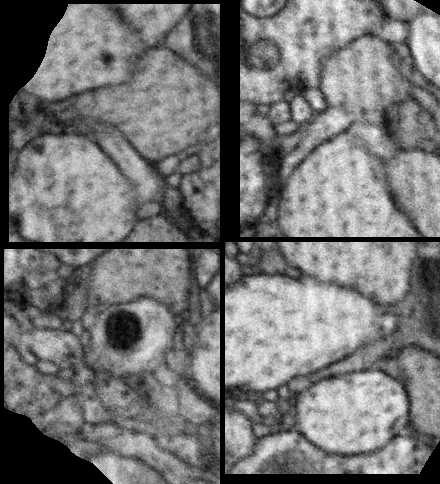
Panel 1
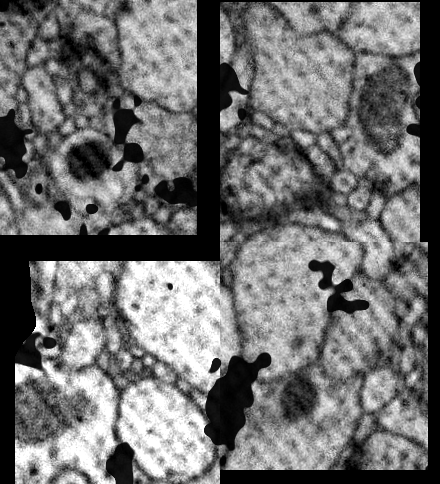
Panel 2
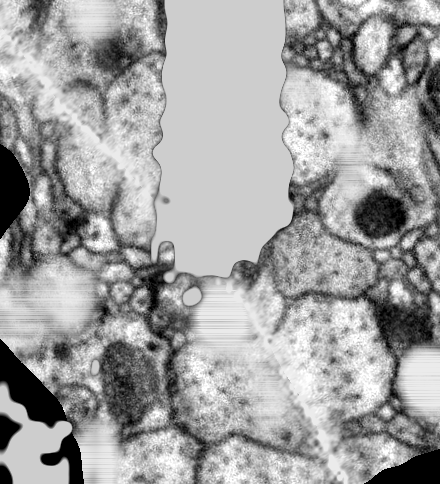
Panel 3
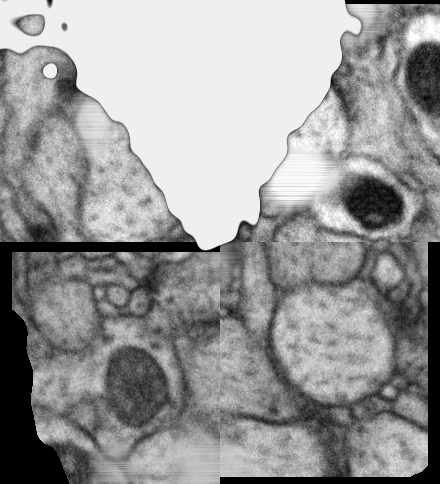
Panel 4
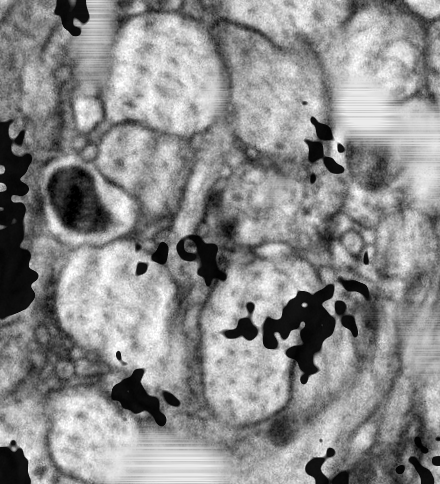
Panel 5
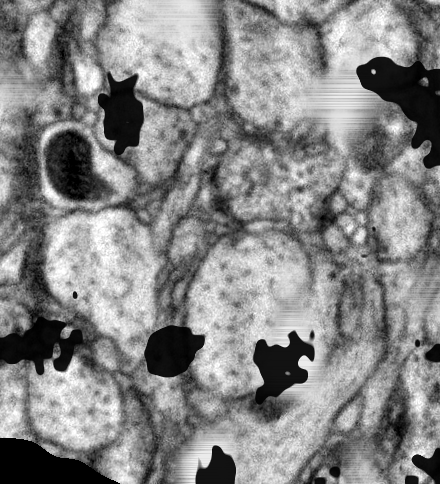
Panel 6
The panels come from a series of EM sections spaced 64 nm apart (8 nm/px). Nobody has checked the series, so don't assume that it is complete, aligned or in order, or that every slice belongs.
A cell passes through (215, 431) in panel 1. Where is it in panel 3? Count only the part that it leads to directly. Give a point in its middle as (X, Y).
(368, 44)

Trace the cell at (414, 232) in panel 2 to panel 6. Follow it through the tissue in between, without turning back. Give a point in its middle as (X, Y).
(399, 220)

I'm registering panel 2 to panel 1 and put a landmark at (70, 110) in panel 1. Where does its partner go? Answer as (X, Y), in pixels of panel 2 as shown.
(251, 6)

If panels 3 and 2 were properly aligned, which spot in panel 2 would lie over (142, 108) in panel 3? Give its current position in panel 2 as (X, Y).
(287, 329)

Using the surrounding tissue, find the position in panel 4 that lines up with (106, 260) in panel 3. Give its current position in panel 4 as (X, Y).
(102, 265)

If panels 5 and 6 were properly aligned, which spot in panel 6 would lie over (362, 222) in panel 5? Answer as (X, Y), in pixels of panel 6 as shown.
(355, 204)

